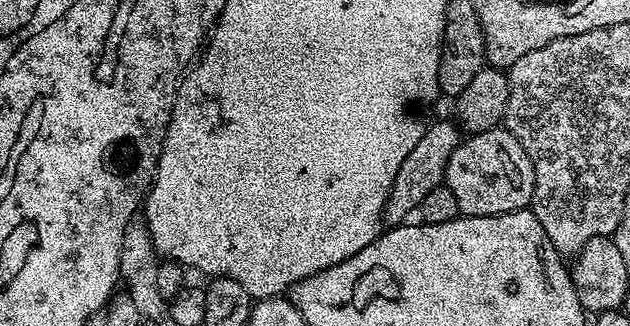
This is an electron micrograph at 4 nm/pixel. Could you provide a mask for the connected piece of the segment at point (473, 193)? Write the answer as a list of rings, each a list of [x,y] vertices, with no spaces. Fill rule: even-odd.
[[[505,128],[485,130],[463,137],[448,156],[444,185],[456,196],[459,215],[496,216],[530,206],[534,195],[534,165],[528,160],[528,152]]]

